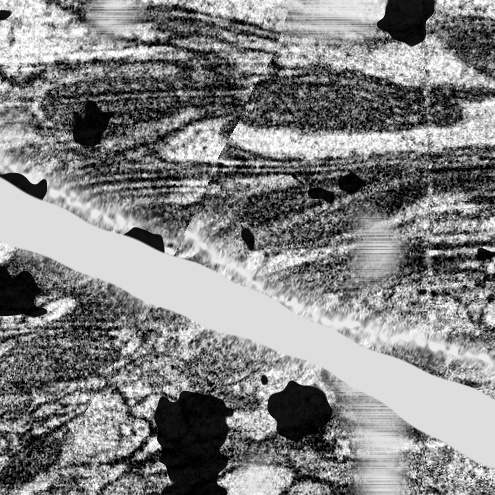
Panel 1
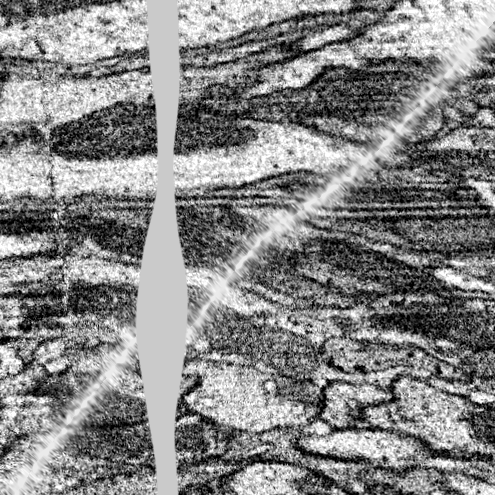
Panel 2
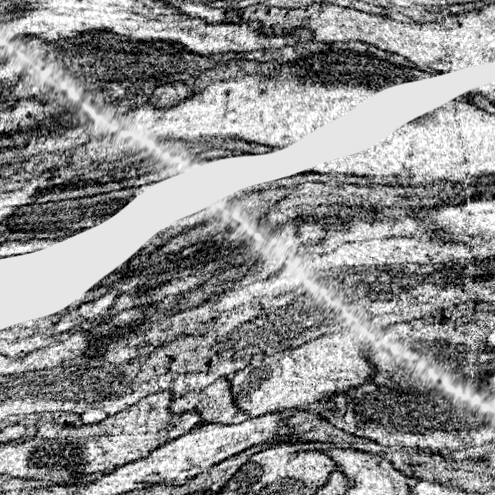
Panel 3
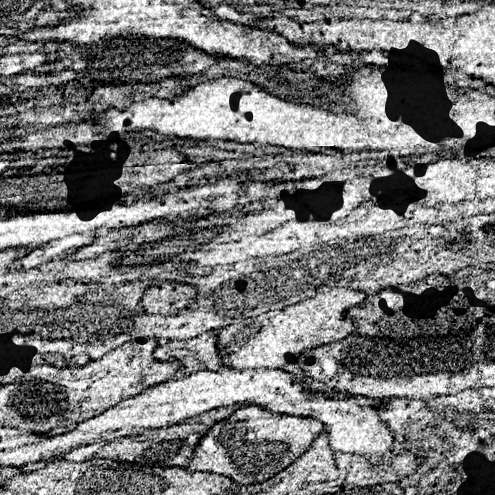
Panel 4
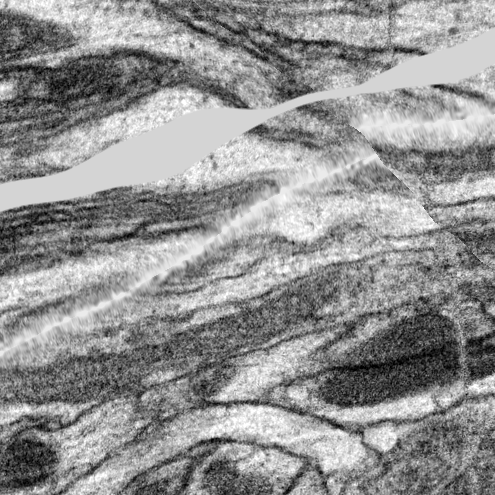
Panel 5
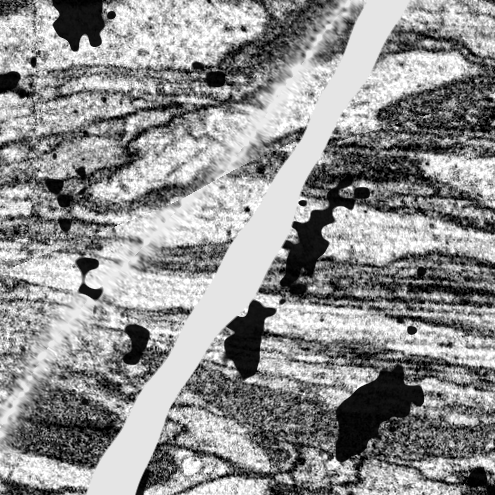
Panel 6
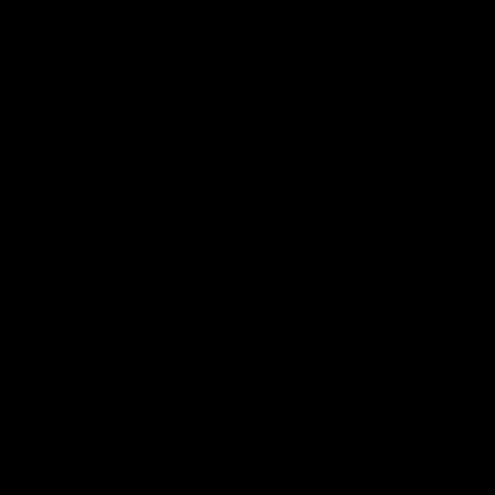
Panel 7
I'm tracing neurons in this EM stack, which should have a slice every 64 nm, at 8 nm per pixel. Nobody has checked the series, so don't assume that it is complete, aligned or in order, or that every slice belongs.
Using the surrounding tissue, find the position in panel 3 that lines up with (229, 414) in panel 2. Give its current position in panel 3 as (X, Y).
(334, 386)

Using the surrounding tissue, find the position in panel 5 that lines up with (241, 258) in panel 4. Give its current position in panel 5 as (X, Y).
(222, 300)

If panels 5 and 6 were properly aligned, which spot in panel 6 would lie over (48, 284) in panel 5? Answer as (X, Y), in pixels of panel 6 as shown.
(425, 338)

